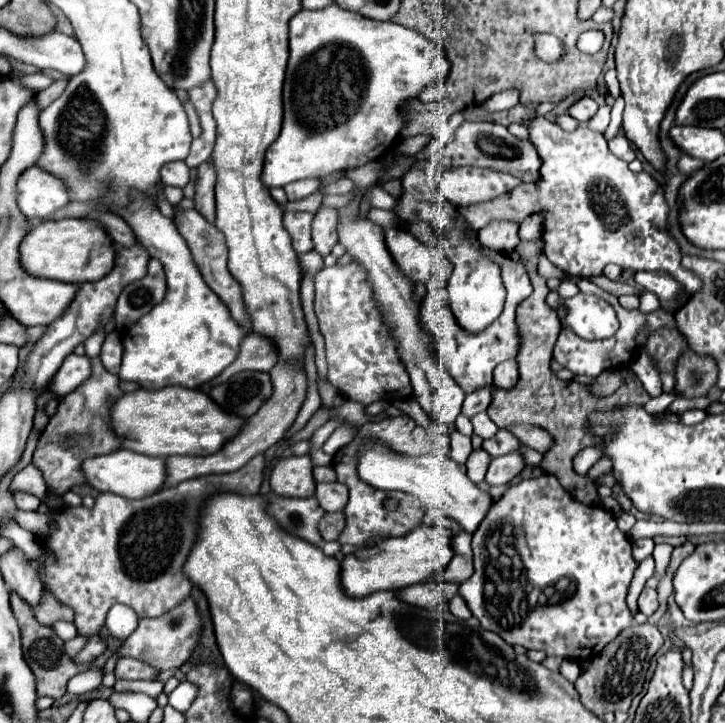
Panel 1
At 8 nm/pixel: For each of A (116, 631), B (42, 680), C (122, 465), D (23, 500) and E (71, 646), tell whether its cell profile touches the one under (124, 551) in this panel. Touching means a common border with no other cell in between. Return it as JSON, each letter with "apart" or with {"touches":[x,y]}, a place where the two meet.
{"A":{"touches":[125,605]},"B":{"touches":[100,655]},"C":{"touches":[128,497]},"D":{"touches":[27,510]},"E":{"touches":[82,647]}}

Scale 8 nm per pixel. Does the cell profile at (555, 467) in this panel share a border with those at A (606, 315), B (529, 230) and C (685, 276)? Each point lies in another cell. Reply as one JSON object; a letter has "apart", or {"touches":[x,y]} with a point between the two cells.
{"A":{"touches":[549,304]},"B":{"touches":[531,240]},"C":{"touches":[544,244]}}

